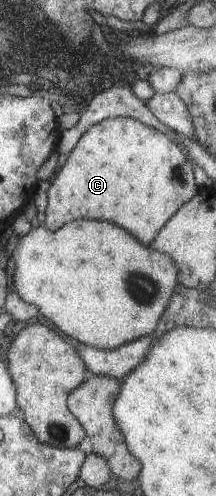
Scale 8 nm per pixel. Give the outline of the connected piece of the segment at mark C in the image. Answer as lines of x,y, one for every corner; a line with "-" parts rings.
123,116
107,118
90,125
68,153
63,166
45,192
45,229
57,231
71,220
99,219
127,230
143,245
155,239
159,229
181,205
187,203
197,189
194,181
194,163
177,142
151,126

